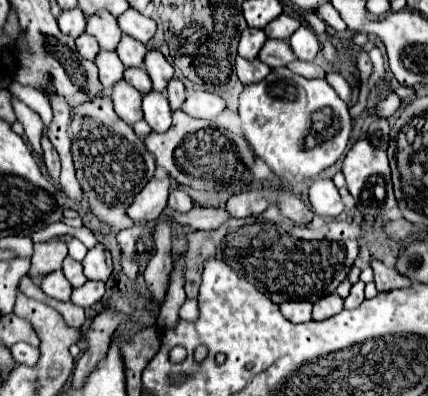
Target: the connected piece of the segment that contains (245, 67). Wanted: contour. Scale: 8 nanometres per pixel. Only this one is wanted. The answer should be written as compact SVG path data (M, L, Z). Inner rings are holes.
M237 56L235 60L235 70L237 70L237 76L239 80L247 86L247 84L255 84L255 82L261 82L269 72L271 68L265 66L259 58L255 60L245 60L241 56Z

